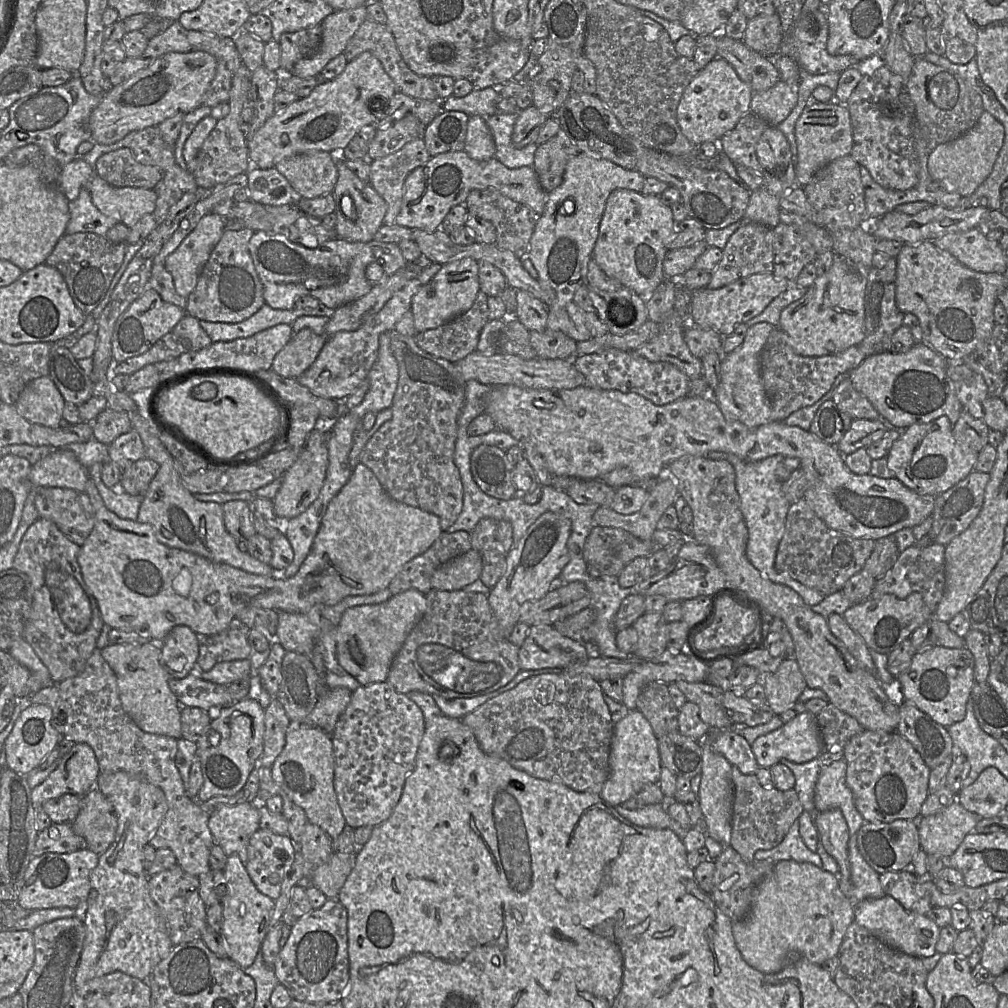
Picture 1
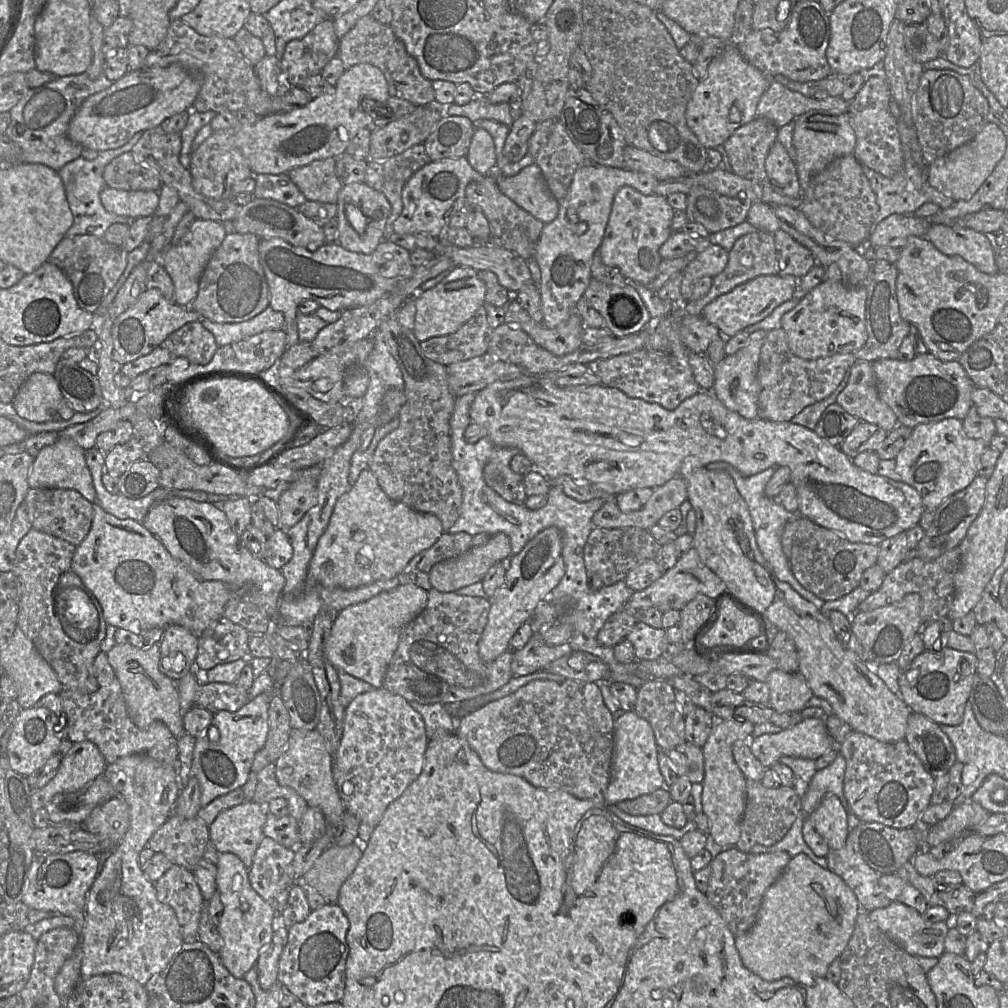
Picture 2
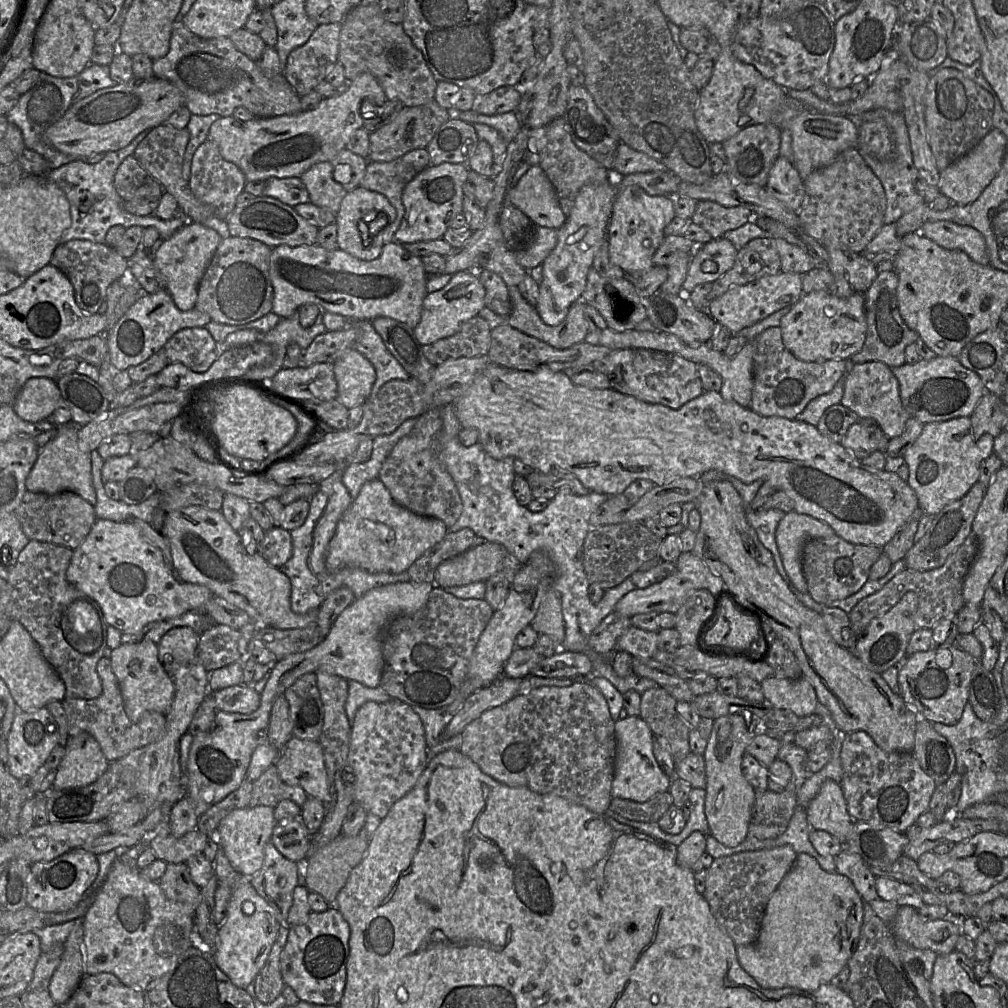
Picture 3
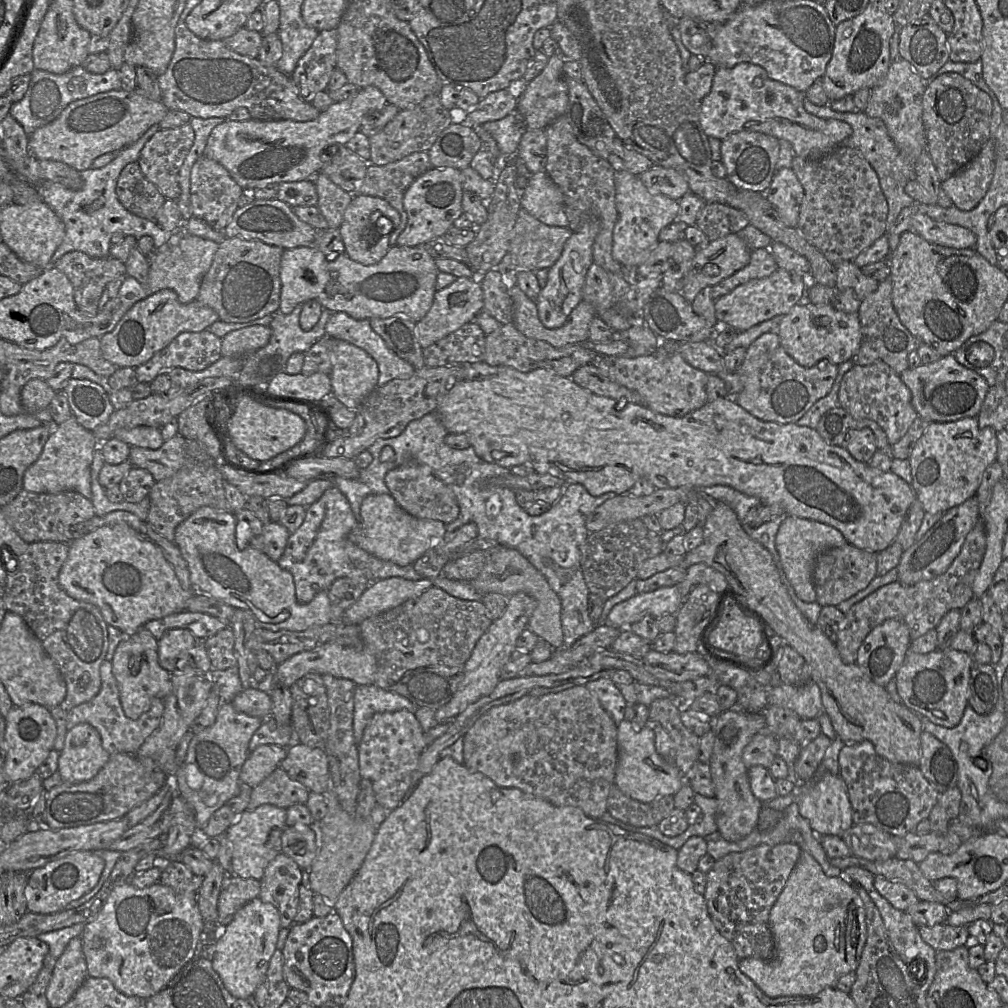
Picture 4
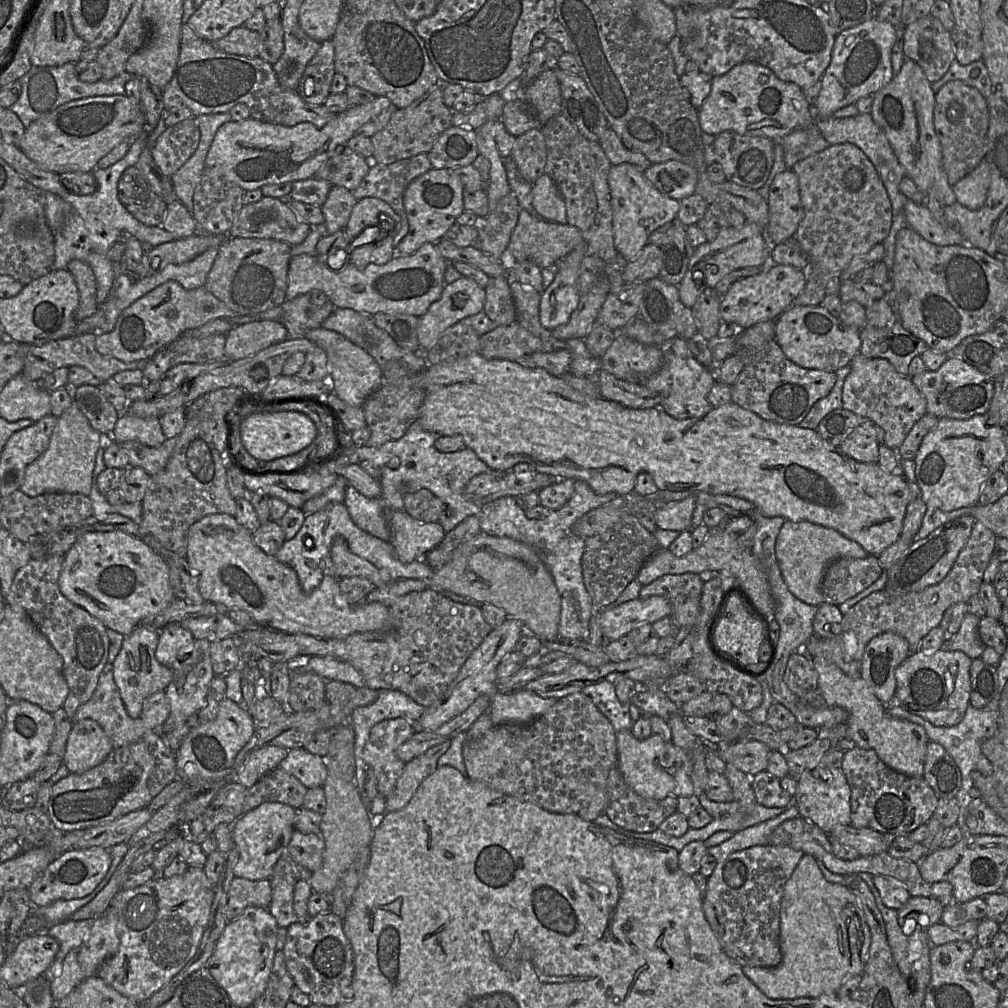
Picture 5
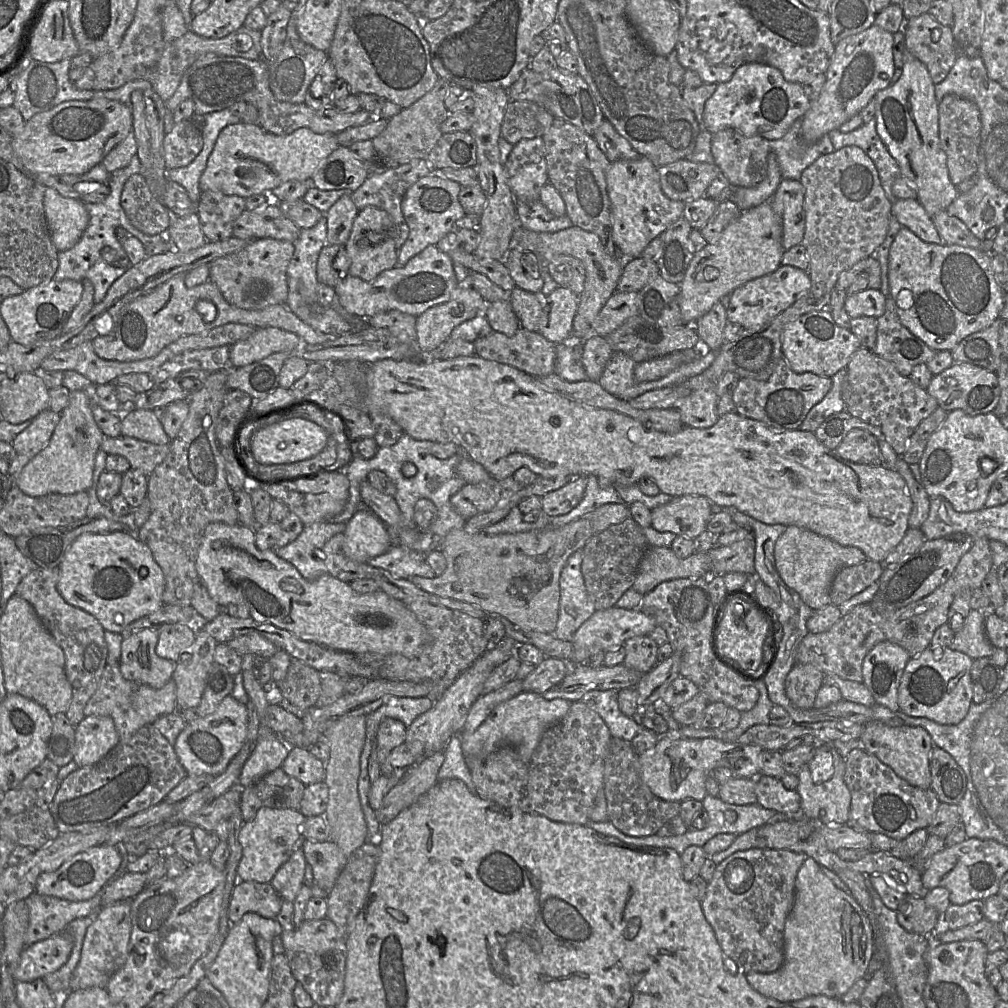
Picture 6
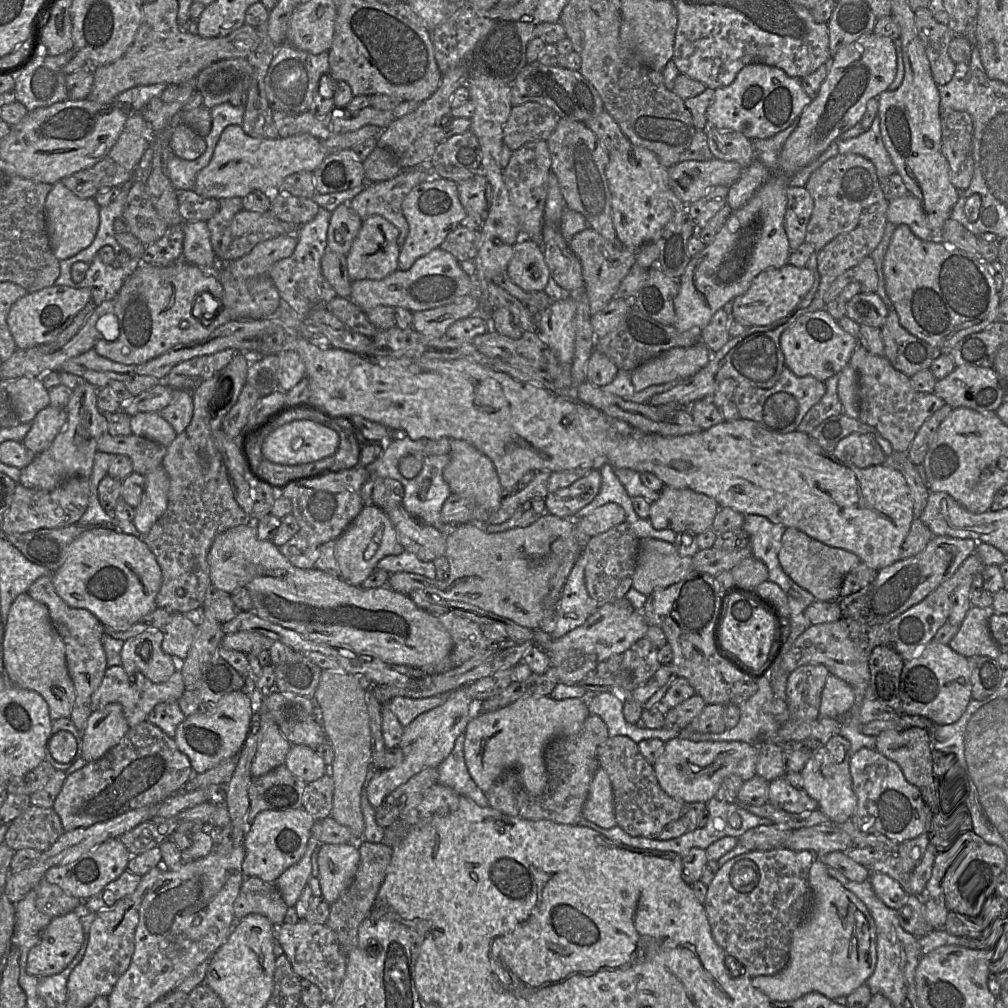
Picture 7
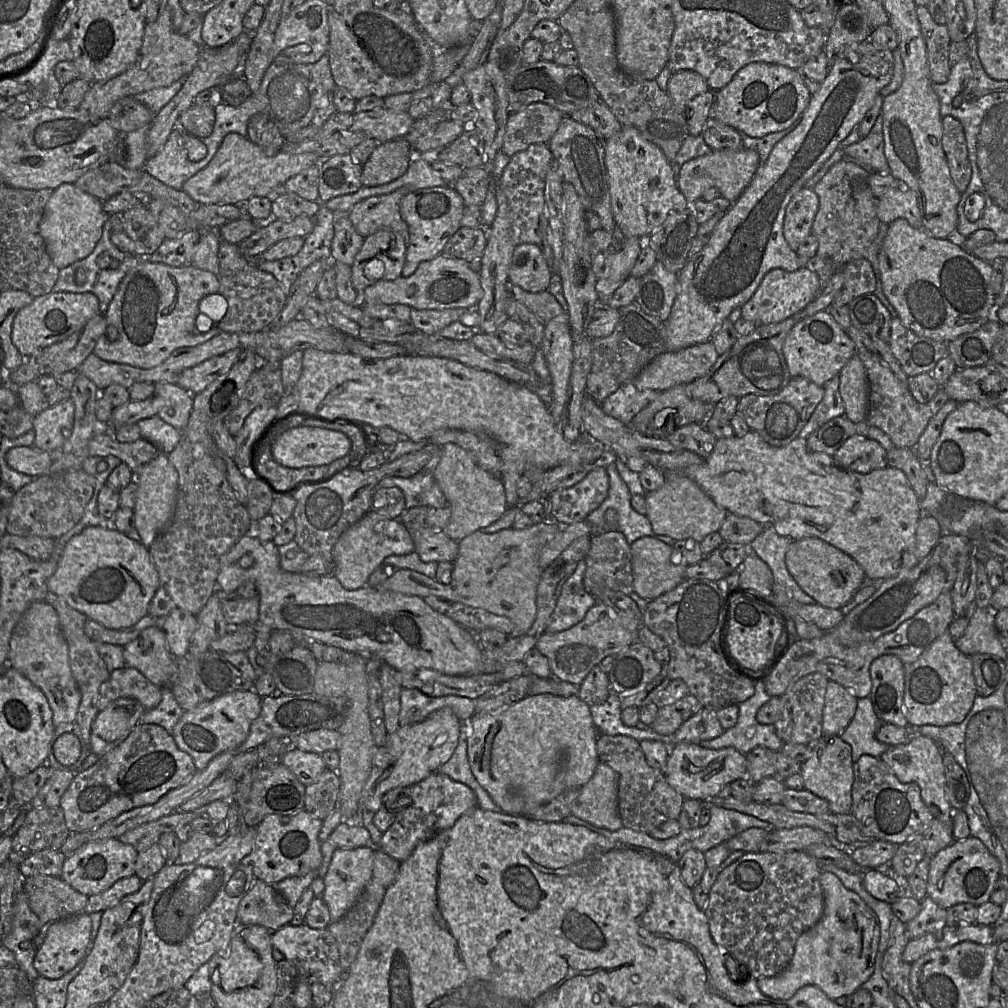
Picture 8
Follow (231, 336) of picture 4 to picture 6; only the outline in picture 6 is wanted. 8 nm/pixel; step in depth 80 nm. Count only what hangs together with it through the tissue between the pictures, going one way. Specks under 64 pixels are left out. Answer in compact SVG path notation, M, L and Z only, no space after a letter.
M277 327L257 328L248 338L230 346L229 365L241 367L272 353L292 350L300 341L304 340Z

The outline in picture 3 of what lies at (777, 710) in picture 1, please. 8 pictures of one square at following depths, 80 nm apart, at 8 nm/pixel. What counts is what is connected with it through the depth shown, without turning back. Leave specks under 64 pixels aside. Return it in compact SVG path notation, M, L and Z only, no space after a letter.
M775 675L761 682L766 704L787 709L799 718L815 712L818 699L813 685L805 677L777 678Z

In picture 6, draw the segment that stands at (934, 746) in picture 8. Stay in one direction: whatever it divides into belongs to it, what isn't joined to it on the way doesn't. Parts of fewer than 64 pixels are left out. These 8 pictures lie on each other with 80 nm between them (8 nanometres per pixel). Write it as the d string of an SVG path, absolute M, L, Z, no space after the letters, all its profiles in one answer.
M873 721L864 725L859 740L866 752L876 756L909 784L923 789L931 787L929 759L934 744L931 736L924 728L891 727L881 722Z

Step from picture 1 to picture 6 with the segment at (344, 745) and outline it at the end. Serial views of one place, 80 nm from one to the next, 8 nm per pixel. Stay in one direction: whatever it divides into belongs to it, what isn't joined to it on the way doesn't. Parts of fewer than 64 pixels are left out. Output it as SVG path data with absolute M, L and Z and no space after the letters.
M388 717L380 723L375 738L375 751L381 775L389 776L393 773L395 768L390 764L388 757L395 747L405 741L406 730L405 724L398 719Z

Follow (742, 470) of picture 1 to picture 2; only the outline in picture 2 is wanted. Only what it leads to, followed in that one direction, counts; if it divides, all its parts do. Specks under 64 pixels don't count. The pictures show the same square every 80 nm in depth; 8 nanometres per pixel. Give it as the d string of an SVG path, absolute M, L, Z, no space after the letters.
M718 461L712 462L705 466L708 470L721 470L727 472L735 482L735 486L740 493L740 495L745 500L747 505L749 514L751 516L756 542L757 545L763 554L764 558L768 562L772 571L776 575L776 577L788 583L795 591L797 591L804 599L811 602L817 609L821 609L824 604L824 600L814 595L812 592L804 588L794 577L788 559L785 556L782 548L781 538L787 522L792 518L794 514L787 511L782 505L777 503L773 498L769 498L765 495L764 489L767 482L770 480L772 475L774 474L777 467L780 466L772 466L767 468L766 470L757 473L752 476L744 476L737 469L735 469L731 464Z

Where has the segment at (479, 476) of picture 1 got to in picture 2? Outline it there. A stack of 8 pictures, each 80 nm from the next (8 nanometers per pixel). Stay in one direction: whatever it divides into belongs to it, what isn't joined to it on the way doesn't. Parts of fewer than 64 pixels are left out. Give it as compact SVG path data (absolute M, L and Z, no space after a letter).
M489 460L483 469L485 483L506 501L524 504L527 497L523 475L514 472L510 465Z

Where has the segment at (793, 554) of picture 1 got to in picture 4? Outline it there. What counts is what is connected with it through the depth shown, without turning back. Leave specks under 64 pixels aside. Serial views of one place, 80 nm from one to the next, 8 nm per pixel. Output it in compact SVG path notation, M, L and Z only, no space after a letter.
M848 542L843 546L829 548L821 552L816 558L813 572L817 603L822 607L837 606L865 589L877 576L877 554L860 549Z

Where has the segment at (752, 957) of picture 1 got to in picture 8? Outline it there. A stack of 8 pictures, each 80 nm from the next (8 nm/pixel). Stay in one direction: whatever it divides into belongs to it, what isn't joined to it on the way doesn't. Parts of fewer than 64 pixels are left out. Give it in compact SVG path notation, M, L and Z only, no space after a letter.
M821 871L820 884L824 894L821 919L798 938L792 959L781 973L756 980L759 990L769 998L787 1000L806 985L818 987L832 1000L847 997L874 973L880 941L876 914L834 874Z

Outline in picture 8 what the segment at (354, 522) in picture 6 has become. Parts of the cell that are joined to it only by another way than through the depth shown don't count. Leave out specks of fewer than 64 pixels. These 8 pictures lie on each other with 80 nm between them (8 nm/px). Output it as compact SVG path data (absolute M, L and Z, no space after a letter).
M370 509L358 522L344 531L333 548L334 575L347 590L365 585L369 576L390 555L405 555L415 551L413 539L400 519L392 519Z

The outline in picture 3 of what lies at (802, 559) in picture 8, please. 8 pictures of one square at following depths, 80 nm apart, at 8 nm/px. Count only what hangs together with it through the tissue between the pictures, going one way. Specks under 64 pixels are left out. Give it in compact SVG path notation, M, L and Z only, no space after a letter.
M794 510L780 520L775 539L785 571L793 586L808 593L807 581L802 568L802 554L805 543L811 539L835 535L827 523Z

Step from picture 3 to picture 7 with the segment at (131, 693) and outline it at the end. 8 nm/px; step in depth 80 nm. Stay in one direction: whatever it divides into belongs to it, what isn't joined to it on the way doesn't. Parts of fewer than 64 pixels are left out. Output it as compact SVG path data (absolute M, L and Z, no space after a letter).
M147 630L124 641L121 666L129 675L142 673L153 683L164 683L176 672L173 657L162 649L164 632Z

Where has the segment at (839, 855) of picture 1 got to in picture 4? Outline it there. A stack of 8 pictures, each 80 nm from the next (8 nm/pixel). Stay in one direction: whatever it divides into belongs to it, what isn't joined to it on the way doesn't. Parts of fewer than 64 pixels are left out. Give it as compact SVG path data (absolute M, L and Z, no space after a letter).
M825 772L820 777L803 782L796 791L799 812L817 836L841 836L854 823L847 786L841 776Z

